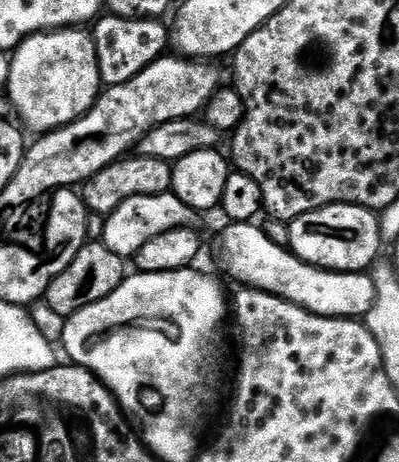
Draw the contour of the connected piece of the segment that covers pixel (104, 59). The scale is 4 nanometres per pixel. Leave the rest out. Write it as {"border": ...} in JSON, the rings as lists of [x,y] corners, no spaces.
{"border":[[[102,16],[93,23],[92,33],[96,44],[96,56],[100,76],[106,86],[119,86],[132,76],[144,72],[157,58],[168,50],[168,26],[157,18],[116,18]]]}

